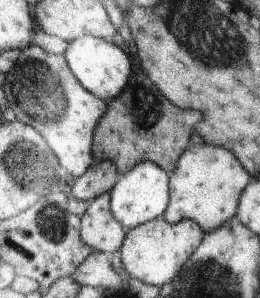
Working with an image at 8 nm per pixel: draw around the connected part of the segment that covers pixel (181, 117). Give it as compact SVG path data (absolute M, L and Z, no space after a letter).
M130 44L129 59L132 60L132 76L124 88L124 92L107 104L106 112L98 121L93 132L92 154L94 161L110 161L117 166L120 176L126 174L136 164L150 161L167 172L176 168L180 154L186 150L190 142L190 132L196 122L202 120L200 112L180 110L170 104L158 88L148 80L146 72L138 64L136 48Z

